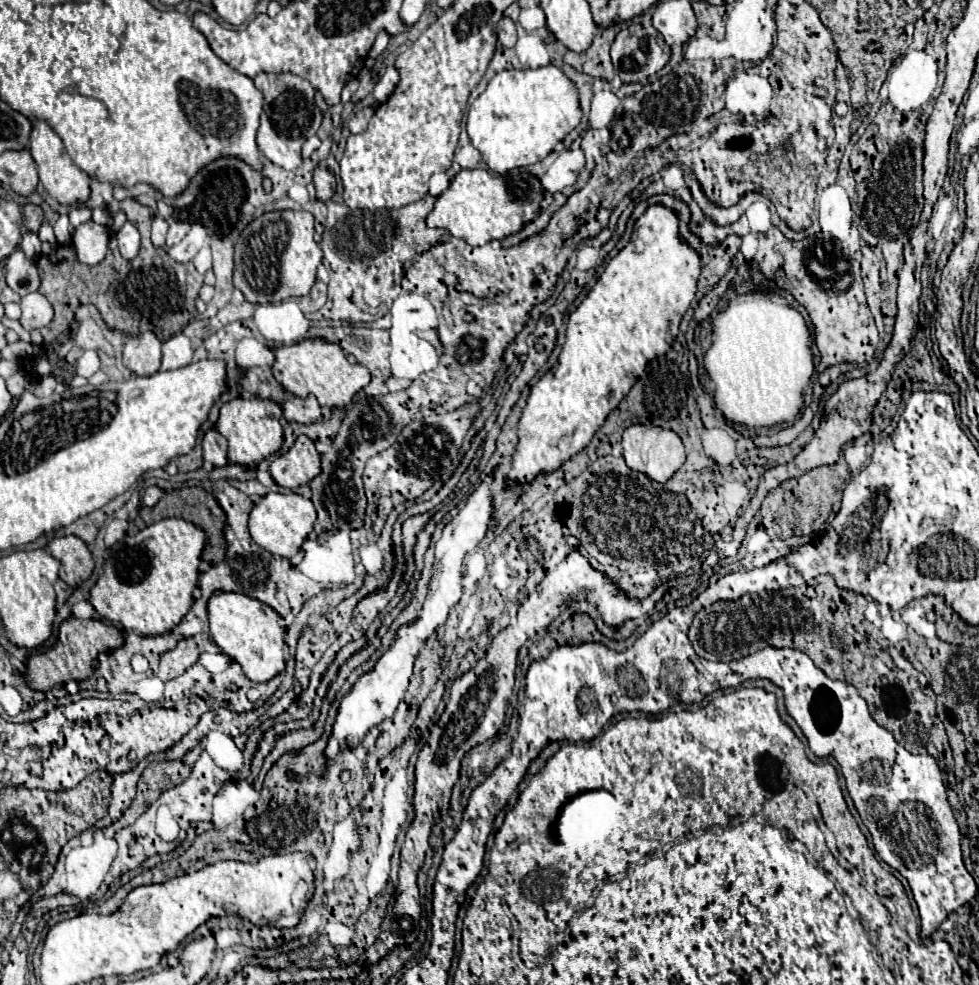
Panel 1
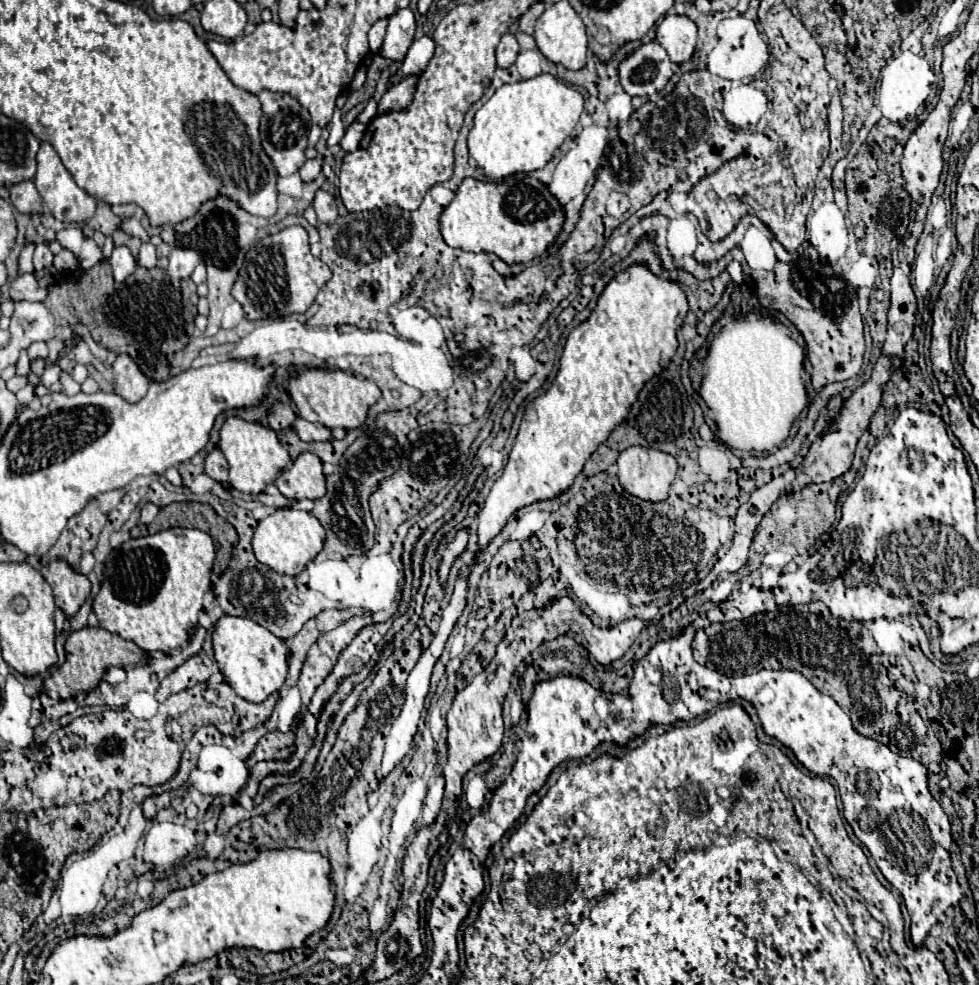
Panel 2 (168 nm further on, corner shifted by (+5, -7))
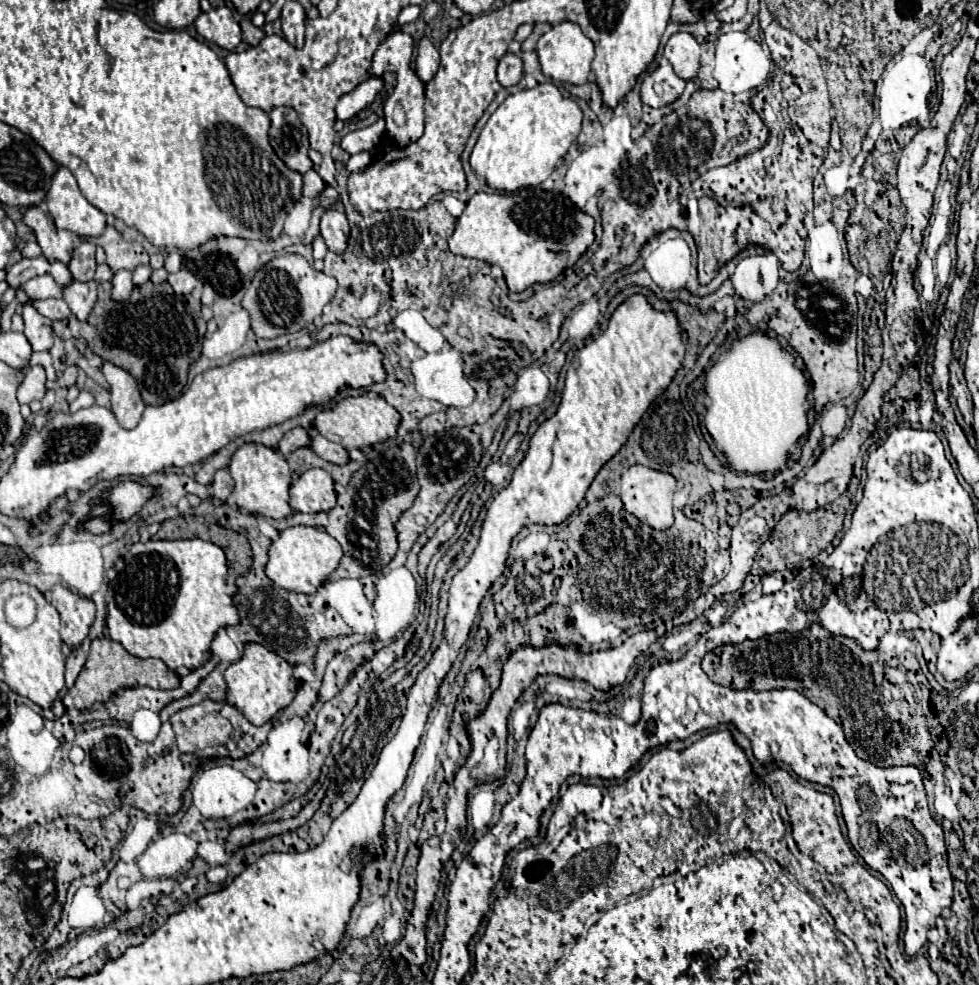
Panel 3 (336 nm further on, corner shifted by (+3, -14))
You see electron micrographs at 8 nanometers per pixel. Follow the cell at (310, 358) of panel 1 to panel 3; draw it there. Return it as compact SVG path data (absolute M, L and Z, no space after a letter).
M367 392L357 398L345 398L337 402L333 408L329 408L329 412L327 410L321 412L315 418L315 428L321 436L325 436L335 444L341 444L345 450L355 450L355 448L361 450L393 438L399 428L399 412L393 406L389 406L381 396Z

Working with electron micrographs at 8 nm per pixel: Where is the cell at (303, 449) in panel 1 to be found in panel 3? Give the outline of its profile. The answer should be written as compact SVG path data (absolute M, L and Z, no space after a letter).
M311 468L303 472L289 490L291 508L295 512L307 512L307 514L331 510L337 502L333 484L335 484L333 478L321 468Z

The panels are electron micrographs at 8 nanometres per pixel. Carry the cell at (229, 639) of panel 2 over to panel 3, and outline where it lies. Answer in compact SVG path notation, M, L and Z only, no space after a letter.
M247 644L241 660L233 662L225 670L225 682L229 686L229 692L235 698L237 710L253 724L263 726L269 722L277 712L287 708L291 700L297 694L297 680L293 676L291 664L287 664L281 656L275 652L269 652L261 644Z

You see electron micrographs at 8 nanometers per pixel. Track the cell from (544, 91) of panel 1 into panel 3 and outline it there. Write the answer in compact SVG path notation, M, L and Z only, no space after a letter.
M537 84L531 90L515 92L505 98L505 102L491 114L489 122L485 124L471 152L471 168L475 170L475 174L483 176L493 190L515 192L523 186L537 186L551 176L551 172L567 154L569 146L577 140L581 132L581 118L581 108L571 98L563 98L555 84Z

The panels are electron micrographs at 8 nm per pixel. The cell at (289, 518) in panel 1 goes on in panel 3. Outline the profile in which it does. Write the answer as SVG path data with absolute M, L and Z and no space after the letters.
M293 526L279 534L279 538L269 548L269 562L267 562L267 576L273 586L283 588L287 592L303 592L315 594L319 586L335 572L339 560L343 558L343 550L335 538L331 538L325 528L313 526Z

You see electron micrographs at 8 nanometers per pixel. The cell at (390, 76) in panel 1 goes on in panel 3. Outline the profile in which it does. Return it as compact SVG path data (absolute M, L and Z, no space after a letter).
M423 36L421 42L419 42L419 54L417 54L415 62L417 62L419 80L427 84L435 76L435 72L439 68L439 52L437 52L437 48L431 44L431 40L427 36Z

